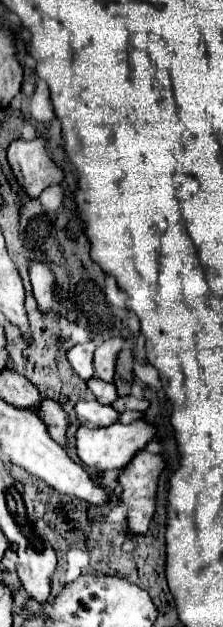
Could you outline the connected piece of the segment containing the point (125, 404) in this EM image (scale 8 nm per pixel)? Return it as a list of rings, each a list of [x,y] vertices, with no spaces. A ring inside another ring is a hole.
[[[133,395],[129,397],[119,397],[115,403],[113,403],[113,409],[119,411],[119,413],[125,413],[125,411],[145,411],[149,407],[149,401],[147,399],[135,399]]]

